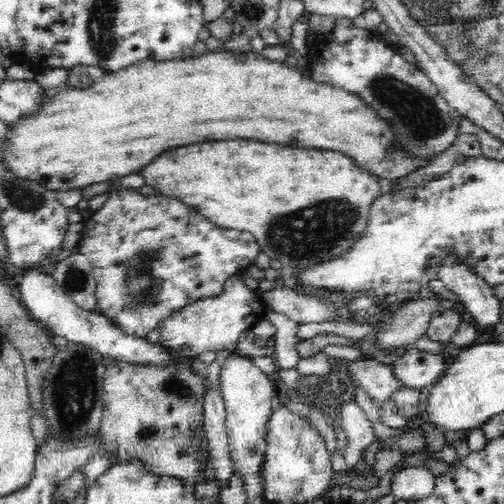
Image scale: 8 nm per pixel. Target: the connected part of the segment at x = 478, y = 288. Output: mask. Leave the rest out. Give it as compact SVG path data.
M444 262L438 279L458 296L458 302L470 312L479 332L492 330L501 322L501 301L494 297L489 283L474 275L468 266L461 266L460 262Z

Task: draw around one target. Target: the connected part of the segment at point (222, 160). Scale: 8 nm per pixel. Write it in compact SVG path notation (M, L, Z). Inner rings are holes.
M220 140L220 142L200 142L200 144L170 148L168 152L156 156L148 166L144 166L140 174L144 176L146 186L152 186L160 196L180 200L216 226L249 232L257 240L262 252L266 252L271 259L276 258L282 262L283 266L294 268L308 268L318 263L320 258L328 260L328 256L340 256L340 252L344 252L344 248L348 248L348 244L352 244L352 240L356 240L356 236L364 232L364 224L368 224L368 208L372 206L372 200L380 196L380 182L368 176L368 172L360 172L360 168L356 168L352 160L348 160L348 156L340 156L340 152L312 152L312 150L280 146L280 144L262 144L256 140Z

